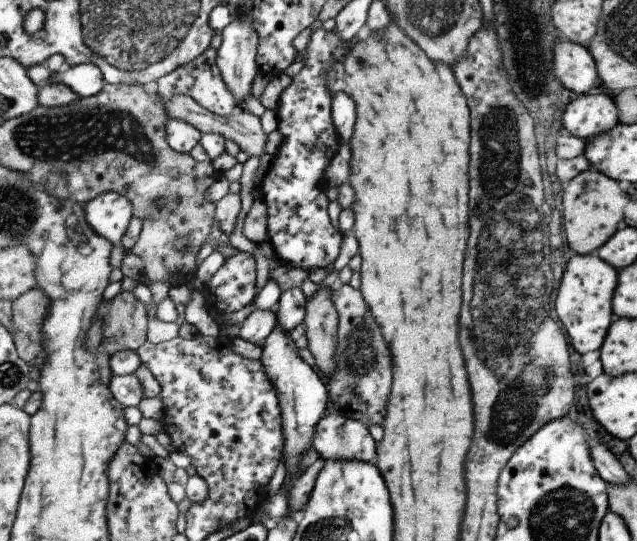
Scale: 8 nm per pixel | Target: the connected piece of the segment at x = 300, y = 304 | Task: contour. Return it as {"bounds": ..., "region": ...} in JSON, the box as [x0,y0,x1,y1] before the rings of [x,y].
{"bounds":[278,286,307,333],"region":[[[300,286],[284,290],[279,301],[278,324],[292,333],[296,325],[305,321],[307,298]]]}

